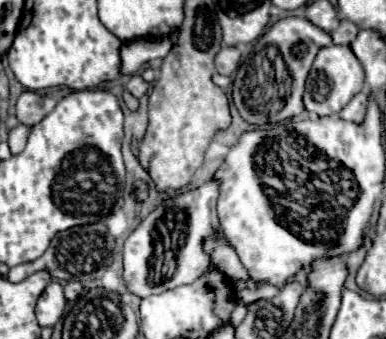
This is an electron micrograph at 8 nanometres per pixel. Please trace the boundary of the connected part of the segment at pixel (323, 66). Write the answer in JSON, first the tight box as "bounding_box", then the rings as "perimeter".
{"bounding_box":[305,46,363,116],"perimeter":[[[327,46],[321,48],[319,54],[315,56],[313,68],[307,78],[307,88],[305,88],[305,108],[309,112],[315,112],[319,116],[331,116],[337,114],[357,92],[363,88],[363,66],[359,60],[355,60],[355,54],[351,52],[349,46]]]}

